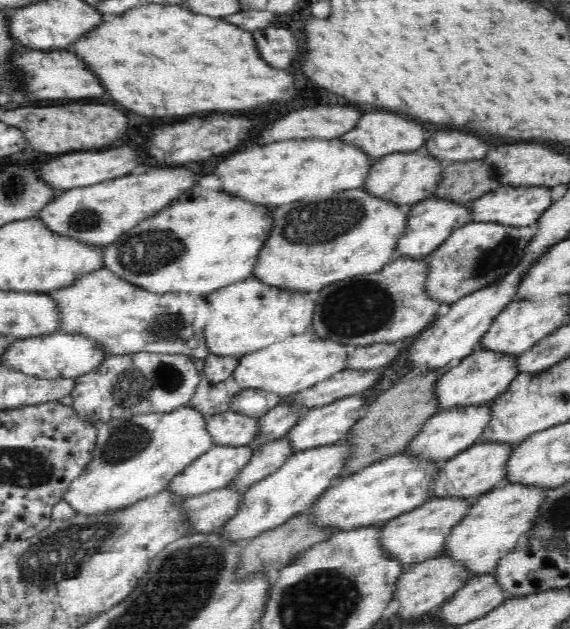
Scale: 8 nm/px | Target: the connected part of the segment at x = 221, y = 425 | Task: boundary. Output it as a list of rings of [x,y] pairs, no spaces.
[[[231,410],[219,412],[205,422],[205,434],[218,447],[245,447],[257,434],[257,419]]]

